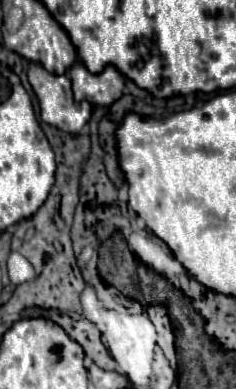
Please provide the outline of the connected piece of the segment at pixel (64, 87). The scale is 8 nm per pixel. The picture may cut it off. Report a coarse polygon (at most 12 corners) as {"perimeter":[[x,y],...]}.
{"perimeter":[[30,64],[28,80],[40,118],[68,134],[90,120],[92,106],[74,102],[68,76]]}

